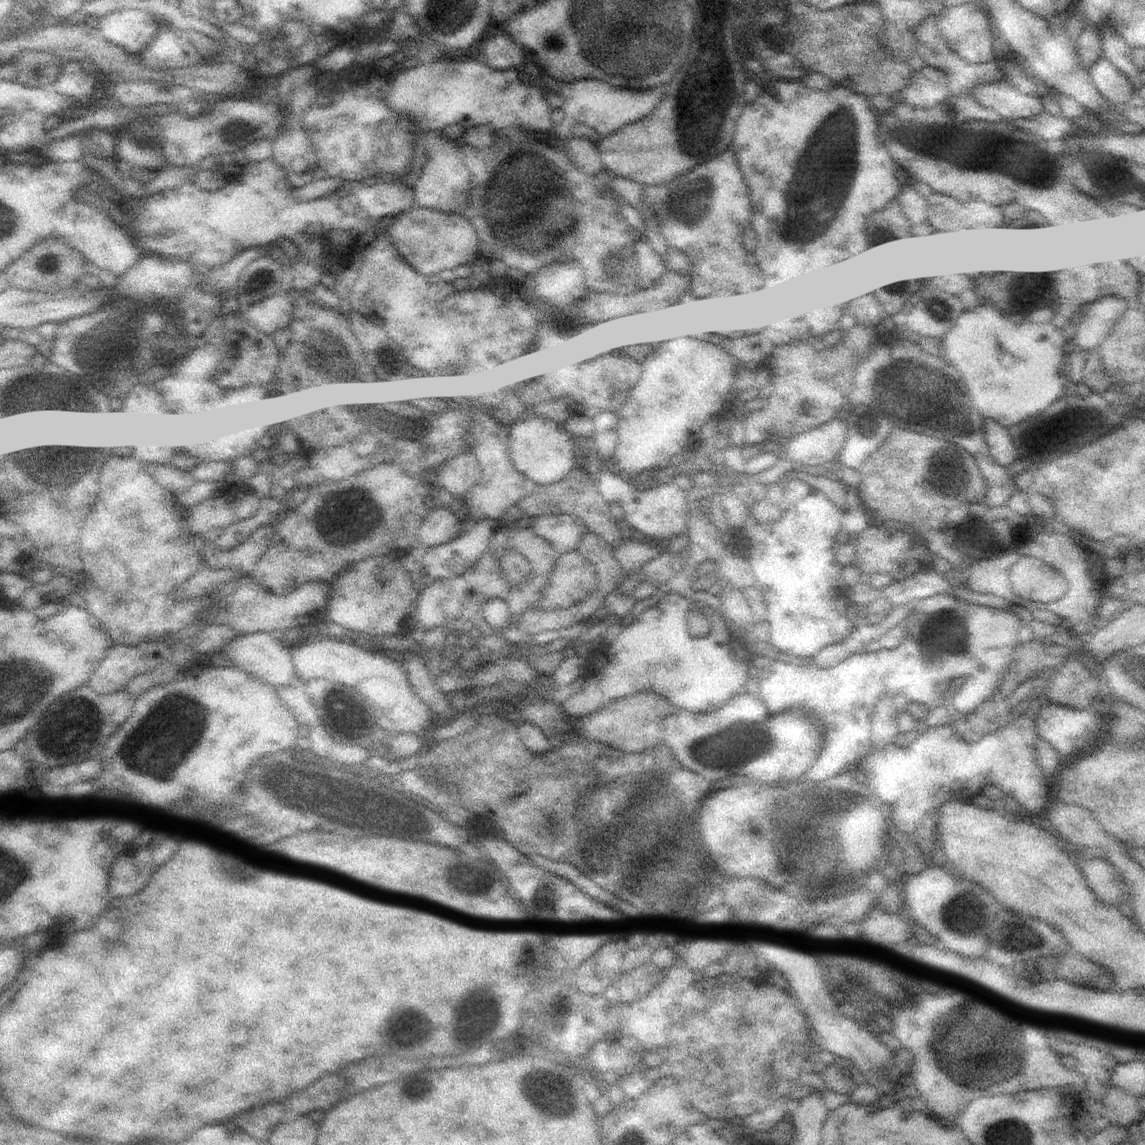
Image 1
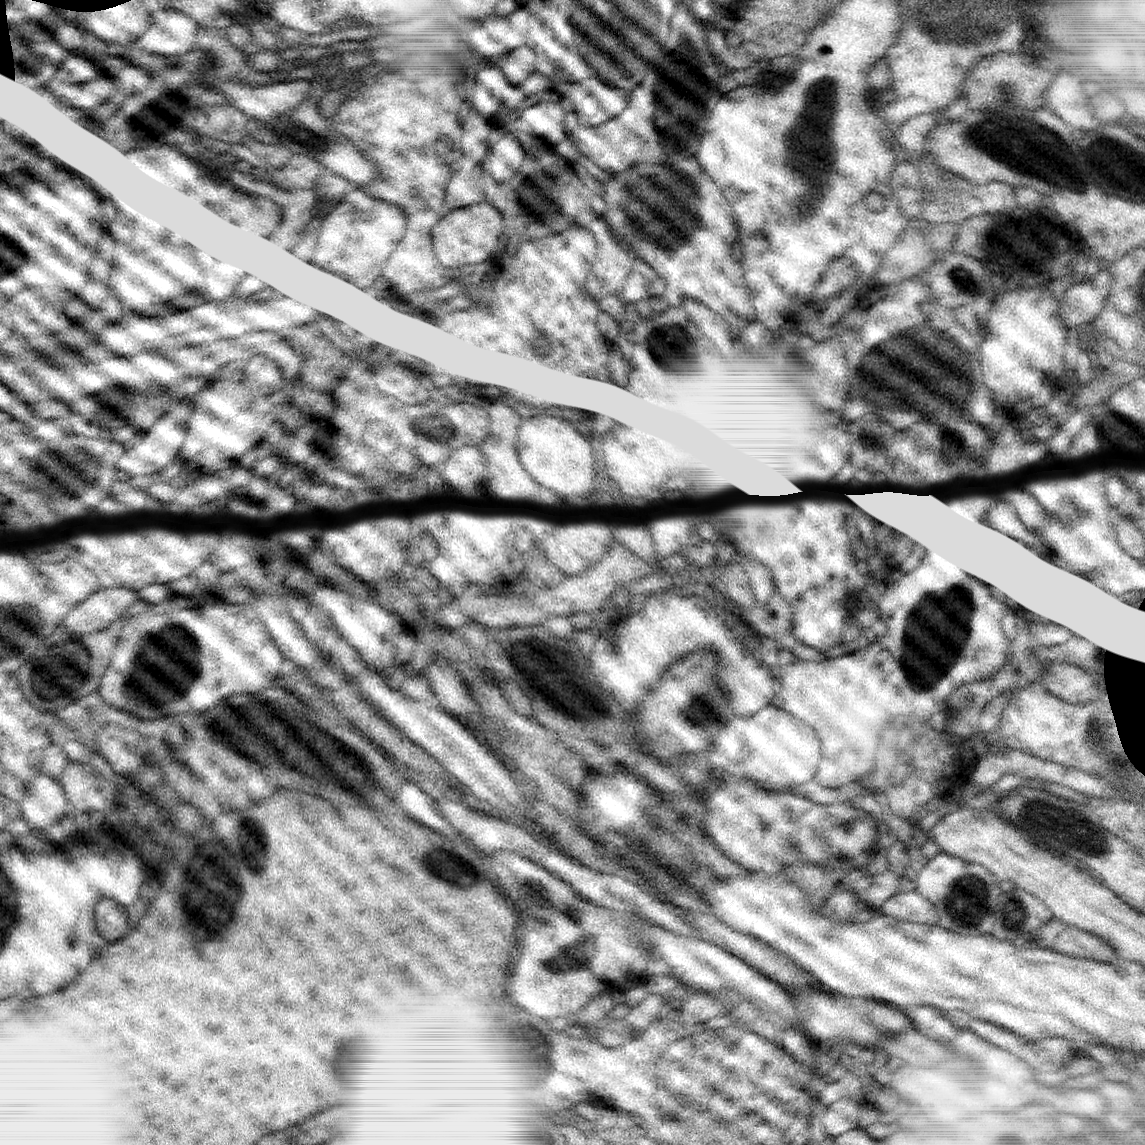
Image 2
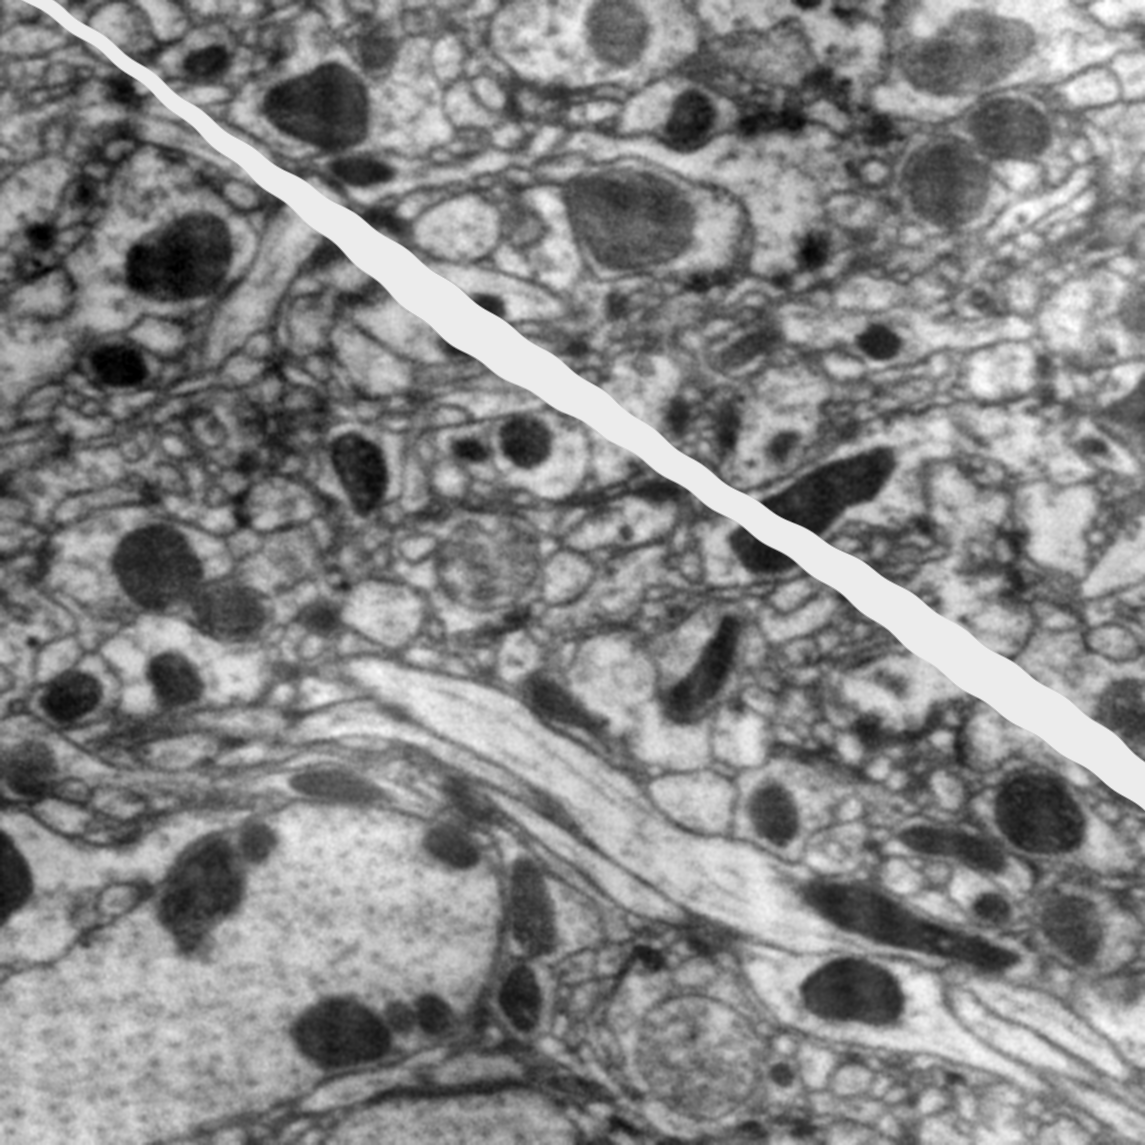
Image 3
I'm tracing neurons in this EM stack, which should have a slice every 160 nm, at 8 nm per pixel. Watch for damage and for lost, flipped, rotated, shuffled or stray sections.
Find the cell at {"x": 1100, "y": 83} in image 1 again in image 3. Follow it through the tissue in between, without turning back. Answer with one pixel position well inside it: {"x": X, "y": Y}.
{"x": 1098, "y": 87}

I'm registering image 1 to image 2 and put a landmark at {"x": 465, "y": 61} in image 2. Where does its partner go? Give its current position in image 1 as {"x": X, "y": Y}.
{"x": 430, "y": 54}

